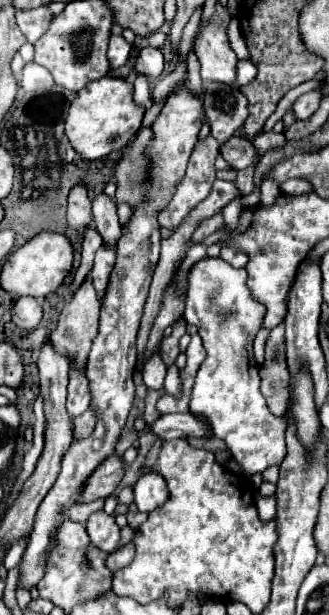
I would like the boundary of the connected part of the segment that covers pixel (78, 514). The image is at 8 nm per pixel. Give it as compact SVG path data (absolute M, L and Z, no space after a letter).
M98 499L94 502L77 504L63 510L64 516L74 522L79 522L83 525L86 524L90 514L103 508L105 499Z

